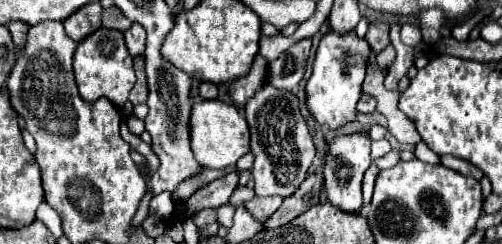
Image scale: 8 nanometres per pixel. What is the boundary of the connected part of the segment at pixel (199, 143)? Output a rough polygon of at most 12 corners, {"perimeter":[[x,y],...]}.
{"perimeter":[[220,99],[192,103],[190,149],[208,169],[250,151],[240,111]]}

